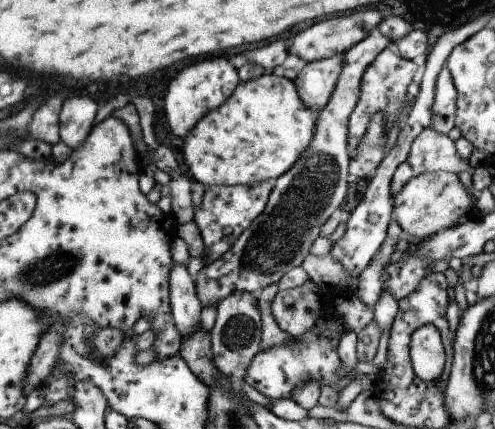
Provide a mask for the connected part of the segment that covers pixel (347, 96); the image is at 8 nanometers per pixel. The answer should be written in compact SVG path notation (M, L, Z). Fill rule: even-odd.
M370 33L365 39L361 39L359 43L355 43L347 51L342 53L343 67L337 77L335 89L327 100L325 107L322 107L317 113L318 118L315 121L314 137L311 137L310 145L303 151L303 156L294 167L291 167L285 175L276 180L275 187L271 192L269 203L265 207L265 211L251 223L237 243L211 265L203 265L197 273L196 289L205 307L218 306L226 297L229 297L235 291L244 291L260 294L265 287L271 284L277 284L279 279L295 269L302 267L303 260L309 255L309 245L311 241L317 238L319 227L326 223L327 217L341 205L341 201L345 199L345 189L347 189L347 149L345 149L345 123L347 123L347 115L353 111L353 107L357 103L359 97L359 83L363 72L366 71L367 65L375 59L375 56L383 51L389 43L389 39L385 35L379 33Z

